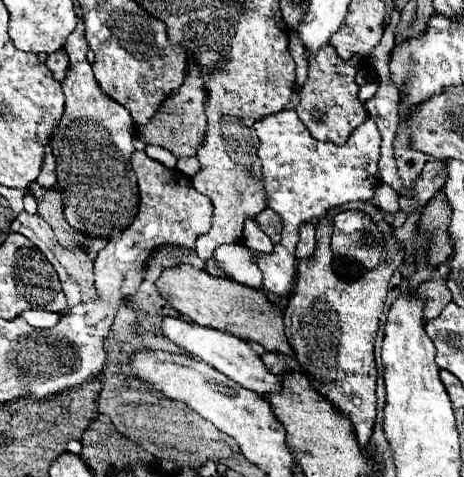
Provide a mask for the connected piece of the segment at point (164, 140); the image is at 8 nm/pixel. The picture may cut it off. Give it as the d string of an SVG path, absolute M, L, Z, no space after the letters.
M191 63L187 77L183 81L183 85L179 87L177 93L173 93L165 107L161 107L157 111L157 115L143 127L137 127L137 137L141 141L145 141L147 145L161 145L163 149L169 149L175 157L195 157L197 149L201 147L203 139L205 139L205 127L207 127L207 119L205 119L205 103L207 103L207 91L203 85L203 69L199 63Z

